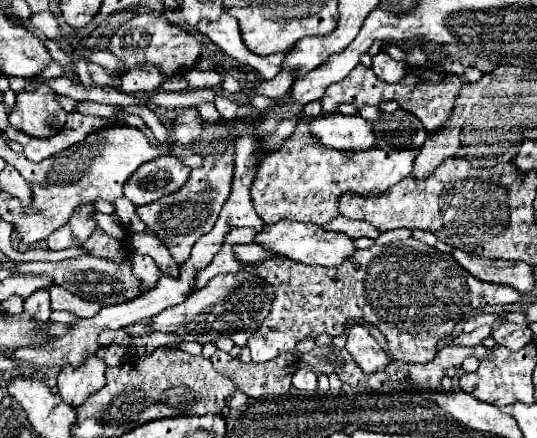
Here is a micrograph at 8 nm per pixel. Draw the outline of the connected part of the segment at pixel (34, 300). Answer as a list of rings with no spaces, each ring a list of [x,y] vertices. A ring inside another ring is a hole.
[[[39,289],[25,299],[25,311],[35,321],[47,321],[51,315],[51,297],[47,289]]]

